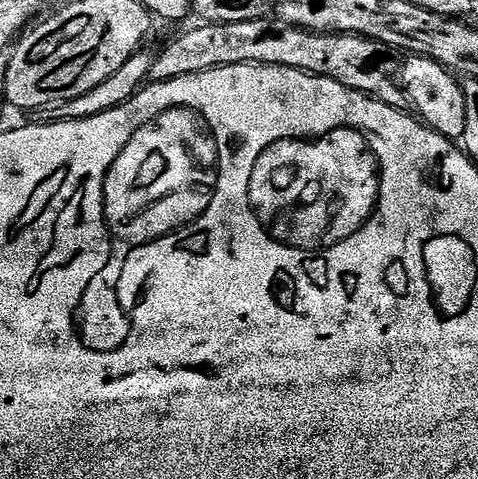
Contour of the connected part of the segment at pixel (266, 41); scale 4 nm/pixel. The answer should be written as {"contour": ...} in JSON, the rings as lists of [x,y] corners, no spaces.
{"contour":[[[271,18],[259,19],[258,21],[234,21],[233,23],[204,23],[203,25],[196,25],[200,27],[192,27],[189,31],[184,31],[181,33],[177,39],[172,39],[169,41],[168,45],[160,52],[158,51],[156,56],[156,61],[154,65],[150,67],[150,73],[148,74],[149,80],[152,83],[165,83],[166,81],[174,81],[178,77],[190,77],[194,73],[202,73],[203,71],[209,71],[210,69],[218,69],[219,67],[229,67],[230,65],[242,65],[243,63],[258,63],[266,67],[293,67],[299,71],[305,71],[311,75],[321,75],[327,79],[333,79],[338,81],[342,85],[346,85],[350,89],[355,91],[361,91],[363,95],[368,95],[372,99],[377,99],[382,101],[386,105],[391,107],[399,107],[401,109],[407,108],[409,106],[409,99],[406,92],[404,92],[403,87],[400,85],[398,75],[398,63],[395,63],[391,59],[389,48],[382,46],[380,43],[375,43],[372,39],[367,39],[361,35],[335,35],[334,33],[322,33],[321,31],[307,31],[301,27],[291,27],[285,23],[279,21],[273,21]]]}

